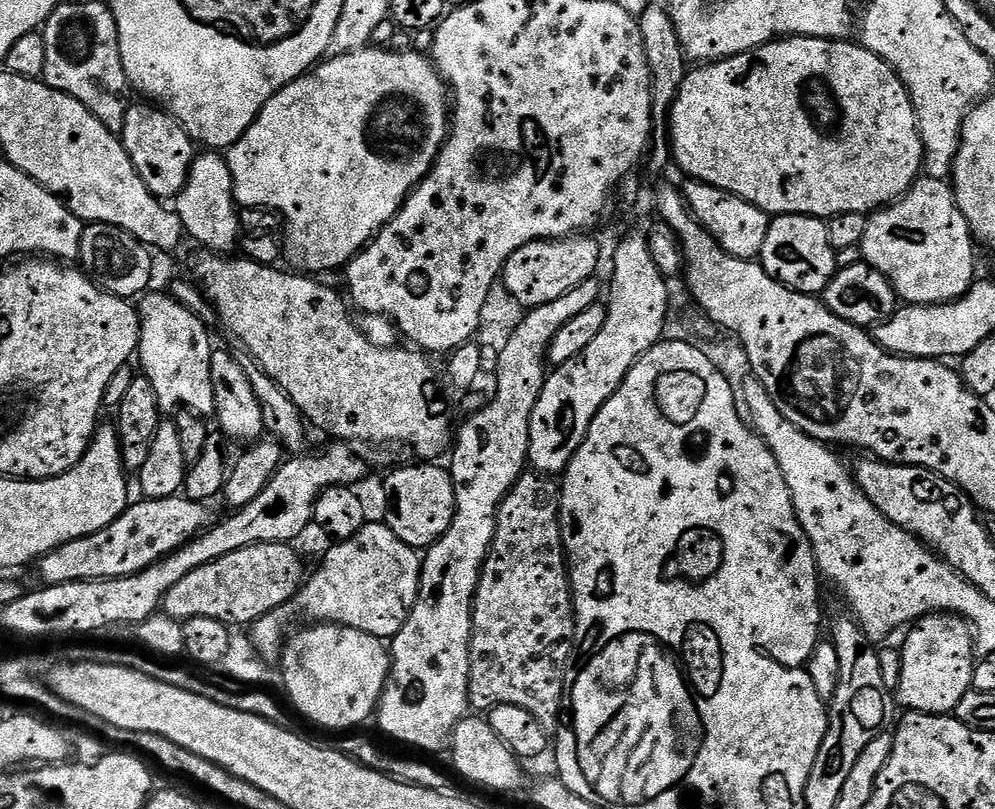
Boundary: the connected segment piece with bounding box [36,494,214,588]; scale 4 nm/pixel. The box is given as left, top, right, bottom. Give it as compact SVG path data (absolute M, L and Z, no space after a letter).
M183 494L153 500L140 498L137 501L137 504L136 501L129 503L123 514L108 527L66 542L53 552L43 553L36 564L39 583L53 588L79 580L121 580L137 576L188 541L196 539L214 520L207 503L189 500Z

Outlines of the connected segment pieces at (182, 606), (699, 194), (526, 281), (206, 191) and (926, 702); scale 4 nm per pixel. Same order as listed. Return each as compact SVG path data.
M255 544L246 546L242 550L234 550L234 554L226 554L226 558L218 558L218 562L198 566L198 570L186 574L182 582L170 586L162 605L163 615L177 622L190 618L214 618L229 626L255 624L275 608L281 608L283 604L290 603L305 583L304 564L294 549L292 544Z
M689 179L687 183L682 188L682 195L700 225L708 229L725 252L743 260L756 260L762 250L762 242L766 242L770 223L768 213L726 190L703 184L701 180Z
M577 234L574 236L564 236L561 240L535 240L510 254L502 273L502 283L527 310L546 306L546 302L554 302L554 298L562 298L574 286L582 286L582 282L593 279L597 275L596 267L600 264L600 244L596 240L591 240L591 235Z
M204 150L197 155L196 159L193 160L192 165L190 166L190 174L186 178L186 186L182 191L176 196L174 201L174 211L177 216L179 216L182 226L184 227L185 233L189 237L193 236L198 243L201 244L201 249L207 250L212 254L228 254L231 253L233 249L237 247L238 241L240 239L240 212L238 211L238 205L236 202L236 195L234 194L234 186L232 185L232 175L230 174L230 166L228 165L227 159L219 151L216 150Z
M933 614L931 616L924 617L922 620L917 620L914 627L909 632L912 633L905 638L904 644L902 643L902 651L900 653L900 657L902 658L902 678L900 679L900 686L898 689L899 703L901 700L901 702L905 704L903 707L913 712L930 712L933 714L955 713L958 702L962 702L962 698L972 688L972 670L974 667L974 659L972 660L972 656L974 657L974 633L972 625L969 624L963 616L955 614Z

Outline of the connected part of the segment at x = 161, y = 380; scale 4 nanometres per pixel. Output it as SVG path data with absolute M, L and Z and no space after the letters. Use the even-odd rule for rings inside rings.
M153 291L139 301L140 346L139 371L154 385L161 413L175 414L181 410L197 412L205 418L215 417L214 378L210 378L210 362L214 345L208 337L209 326L163 292Z

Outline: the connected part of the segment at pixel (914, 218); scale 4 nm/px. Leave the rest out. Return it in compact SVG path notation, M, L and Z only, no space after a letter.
M925 175L896 203L871 213L868 216L866 238L862 238L860 246L864 251L863 263L877 268L892 283L897 297L904 304L949 304L959 296L965 296L978 276L977 245L972 228L962 214L953 185L948 180L935 180Z

